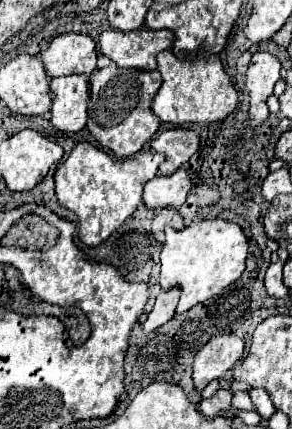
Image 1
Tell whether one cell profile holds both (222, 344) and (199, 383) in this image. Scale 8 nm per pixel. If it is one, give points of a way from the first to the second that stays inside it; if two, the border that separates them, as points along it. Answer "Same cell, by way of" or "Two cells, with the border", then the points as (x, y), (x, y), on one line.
Same cell, by way of (215, 365)

